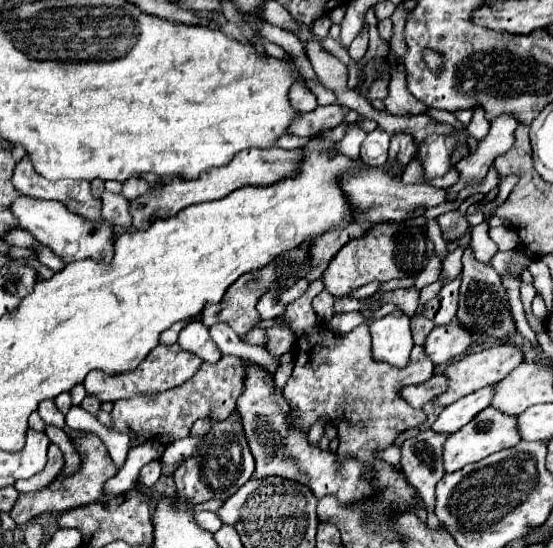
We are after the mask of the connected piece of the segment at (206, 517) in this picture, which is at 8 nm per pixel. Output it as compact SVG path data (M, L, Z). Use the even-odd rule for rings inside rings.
M198 512L196 514L196 522L202 524L202 528L206 528L210 532L216 532L222 526L222 520L218 518L216 512Z

